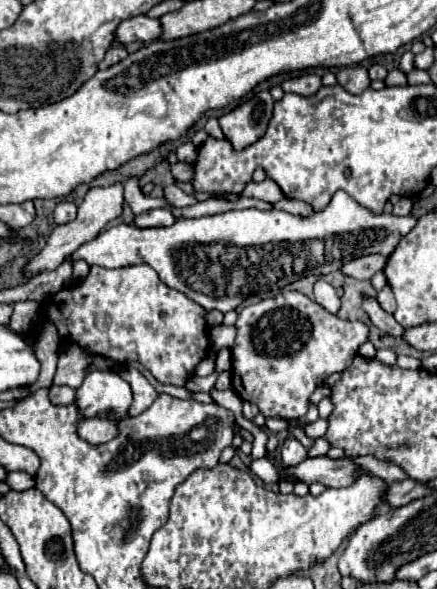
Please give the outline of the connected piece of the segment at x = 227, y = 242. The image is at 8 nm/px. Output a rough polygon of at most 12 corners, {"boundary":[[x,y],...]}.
{"boundary":[[344,191],[308,217],[122,223],[72,261],[146,263],[206,311],[388,257],[414,213]]}

